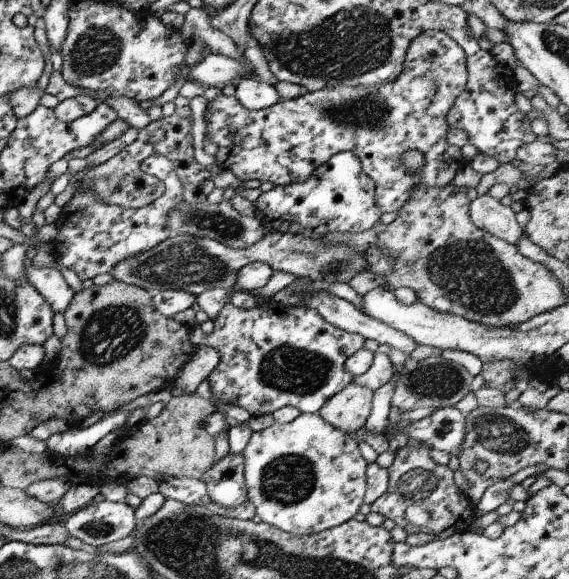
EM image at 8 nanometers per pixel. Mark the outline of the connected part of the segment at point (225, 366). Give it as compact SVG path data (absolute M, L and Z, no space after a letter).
M268 300L266 304L262 307L254 306L251 309L239 309L233 307L230 302L225 303L217 317L213 322L213 331L211 333L203 333L198 325L193 325L189 329L189 341L193 343L193 346L198 347L211 347L219 353L219 362L216 367L207 375L207 383L209 384L209 390L211 391L211 396L216 397L217 401L220 400L224 404L229 406L237 406L243 408L251 416L260 416L272 414L281 409L281 407L290 406L294 409L297 409L300 413L313 414L319 411L319 409L326 403L327 399L333 397L335 393L339 393L347 383L351 382L352 376L345 371L343 363L348 356L353 353L356 353L359 349L362 348L364 339L361 338L358 334L353 334L345 332L341 329L337 329L333 325L324 321L313 309L302 307L284 307L276 306L275 302Z

